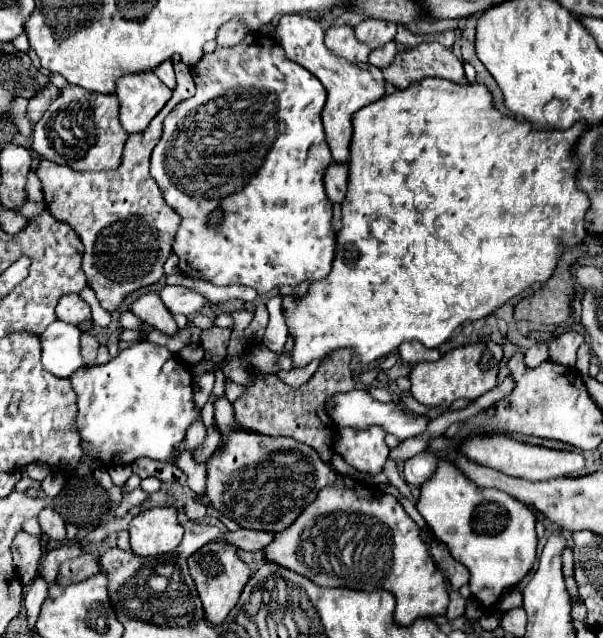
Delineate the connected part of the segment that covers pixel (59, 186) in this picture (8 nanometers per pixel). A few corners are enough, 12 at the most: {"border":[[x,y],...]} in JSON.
{"border":[[172,98],[116,170],[40,170],[46,208],[84,244],[106,310],[164,276],[182,218],[150,176]]}

